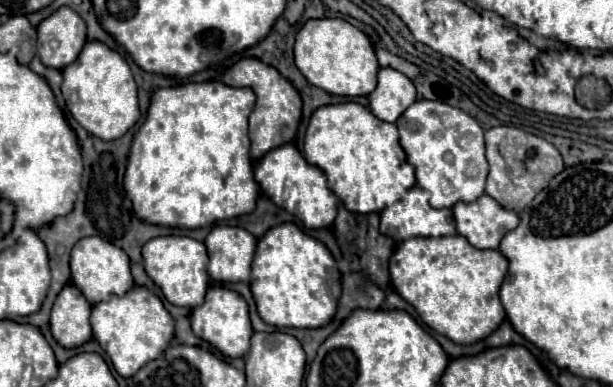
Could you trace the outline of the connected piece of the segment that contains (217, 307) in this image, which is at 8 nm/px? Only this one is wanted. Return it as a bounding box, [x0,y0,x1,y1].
[192,286,254,358]

